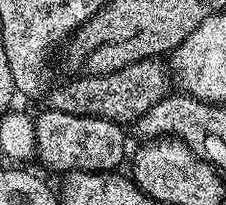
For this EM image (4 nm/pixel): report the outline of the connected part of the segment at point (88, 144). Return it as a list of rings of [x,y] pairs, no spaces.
[[[44,109],[33,122],[36,146],[35,158],[41,159],[52,171],[67,173],[70,171],[98,171],[112,173],[117,170],[120,162],[125,162],[124,131],[119,123],[112,123],[109,119],[99,119],[89,115],[71,115],[61,111]]]

